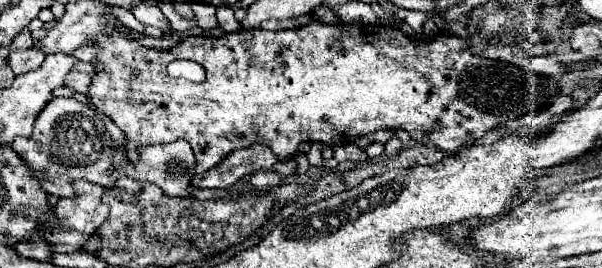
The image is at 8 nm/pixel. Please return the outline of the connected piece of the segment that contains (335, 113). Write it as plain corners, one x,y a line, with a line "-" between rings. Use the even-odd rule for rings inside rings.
311,21
305,27
299,29
283,29
283,31
265,31
265,29
241,29
237,33
225,33
221,37
211,37
211,35
191,35
185,37
183,41
179,41
175,47
159,51
159,49
147,49
143,45
139,45
137,41
127,41
127,37
119,37
119,33
115,33
115,37
99,37
99,41
87,41
87,45
95,45
97,47
97,57
93,59
95,63
95,75
91,79
87,97
89,103
95,111
107,115
117,127
123,129
125,139
127,139
127,159
135,161
135,157
139,157
139,153
135,153
137,147
141,145
159,145
159,143
173,143
175,139
185,139
193,153
195,153
195,169
191,169
193,175
205,173
211,167
215,167
221,159
225,159
227,155
231,155
235,149
247,149
255,143
267,145
275,157
279,159
287,159
293,157
297,151
297,145
301,141
315,141
315,143
325,143
325,145
339,145
345,141
351,141
359,135
367,135
373,133
377,129
405,129
411,133
411,137
417,143
423,145
433,145
441,151
451,151
457,153
465,143
475,143
477,139
481,139
487,131
503,125
509,119
519,119
523,115
531,115
541,107
547,107
549,101
557,95
559,91
559,83
553,81
551,77
541,77
541,75
531,75
527,71
523,71
521,67
503,63
503,61
491,61
491,59
481,59
475,57
469,51
469,45
465,39
461,37
453,37
447,33
437,33
435,39
429,41
413,41
409,39
403,31
393,29
393,27
381,27
381,29
373,29
369,33
361,31
361,29
351,29
351,31
343,31
343,27
339,25
327,25
321,21
-
175,59
187,59
187,61
195,61
199,65
205,67
207,79
203,83
187,83
187,81
171,81
169,73
167,73
167,65

